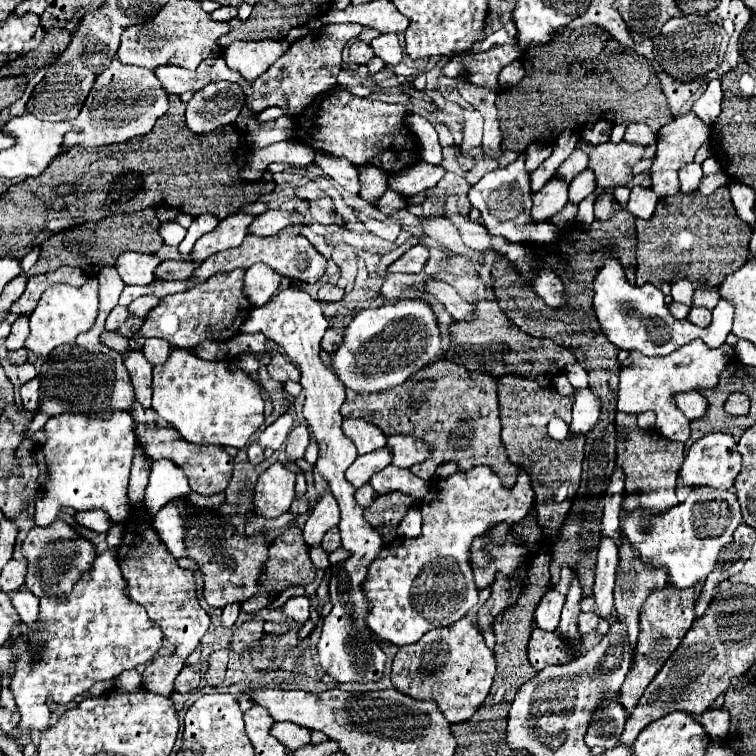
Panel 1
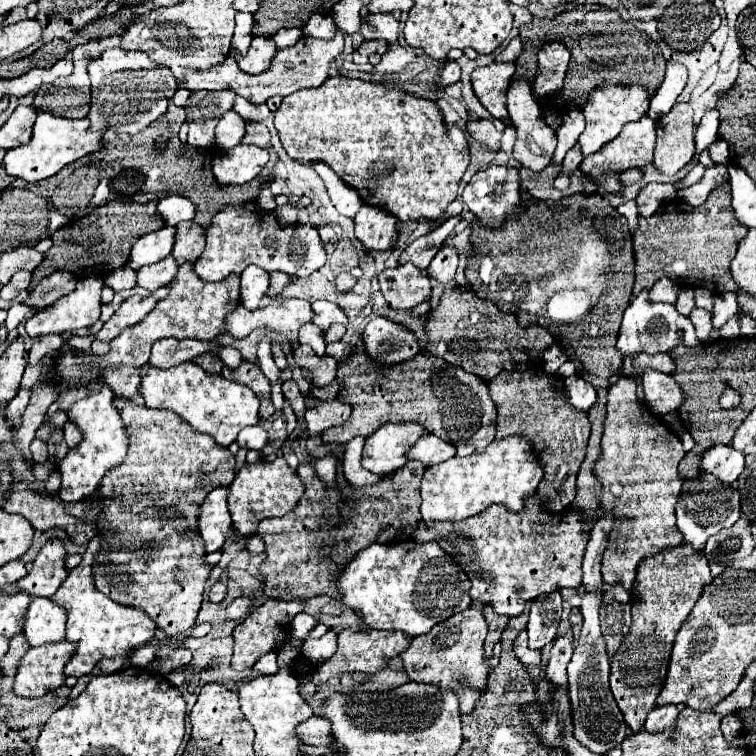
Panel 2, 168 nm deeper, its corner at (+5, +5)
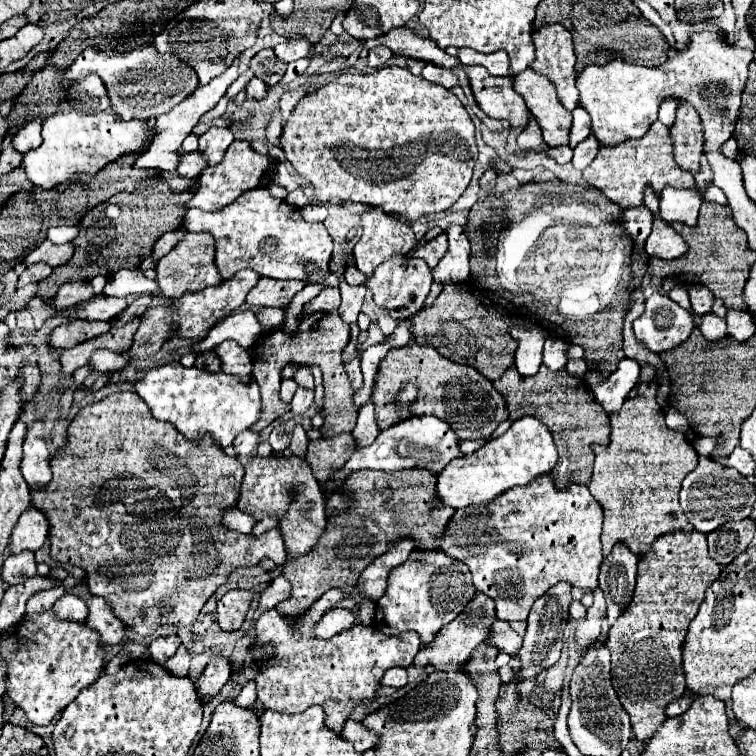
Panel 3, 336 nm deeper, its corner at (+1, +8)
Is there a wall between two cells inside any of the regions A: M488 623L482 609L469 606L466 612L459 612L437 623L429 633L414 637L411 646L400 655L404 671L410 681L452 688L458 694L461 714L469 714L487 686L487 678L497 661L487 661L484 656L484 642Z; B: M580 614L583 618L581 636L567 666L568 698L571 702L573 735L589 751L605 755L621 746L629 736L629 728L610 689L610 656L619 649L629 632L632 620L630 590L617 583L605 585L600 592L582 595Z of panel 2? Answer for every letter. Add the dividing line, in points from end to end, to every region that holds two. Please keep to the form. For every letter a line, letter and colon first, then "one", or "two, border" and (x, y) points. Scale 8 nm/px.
A: one
B: two, border (604, 590), (598, 616), (606, 651), (609, 656)

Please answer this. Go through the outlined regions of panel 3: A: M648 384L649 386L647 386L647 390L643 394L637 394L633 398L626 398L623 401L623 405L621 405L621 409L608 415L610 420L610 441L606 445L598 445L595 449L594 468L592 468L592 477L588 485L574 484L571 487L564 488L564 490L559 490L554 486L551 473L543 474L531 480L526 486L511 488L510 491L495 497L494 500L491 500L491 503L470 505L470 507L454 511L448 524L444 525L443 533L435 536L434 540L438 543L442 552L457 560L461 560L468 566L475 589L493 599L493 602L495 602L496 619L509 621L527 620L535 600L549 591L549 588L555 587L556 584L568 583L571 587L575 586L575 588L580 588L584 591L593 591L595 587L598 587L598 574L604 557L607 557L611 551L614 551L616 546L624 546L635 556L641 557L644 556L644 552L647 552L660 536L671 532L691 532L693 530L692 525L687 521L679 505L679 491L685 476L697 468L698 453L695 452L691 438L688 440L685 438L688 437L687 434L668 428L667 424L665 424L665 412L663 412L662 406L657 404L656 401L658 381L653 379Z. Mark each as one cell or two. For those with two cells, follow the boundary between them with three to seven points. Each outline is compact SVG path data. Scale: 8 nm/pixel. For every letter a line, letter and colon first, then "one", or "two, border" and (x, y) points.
A: two, border (588, 485), (588, 491), (598, 503), (603, 515), (599, 541), (601, 553), (604, 556)

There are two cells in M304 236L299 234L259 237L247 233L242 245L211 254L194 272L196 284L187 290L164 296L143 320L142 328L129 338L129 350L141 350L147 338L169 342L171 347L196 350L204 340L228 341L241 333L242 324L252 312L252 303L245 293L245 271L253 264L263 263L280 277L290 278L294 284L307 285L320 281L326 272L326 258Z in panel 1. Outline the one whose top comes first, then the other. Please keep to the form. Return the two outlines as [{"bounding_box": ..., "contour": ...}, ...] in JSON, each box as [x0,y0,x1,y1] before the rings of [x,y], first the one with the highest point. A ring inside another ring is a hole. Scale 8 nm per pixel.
[{"bounding_box":[191,233,327,284],"contour":[[[247,233],[242,245],[211,254],[208,259],[199,263],[198,269],[194,272],[191,280],[194,283],[201,283],[216,273],[231,272],[234,269],[244,269],[246,271],[253,264],[263,263],[278,272],[280,277],[285,276],[293,280],[294,284],[314,284],[320,281],[327,268],[326,258],[316,250],[309,240],[297,233],[281,235],[279,238],[259,237]]]},{"bounding_box":[129,269,253,350],"contour":[[[234,269],[216,273],[187,290],[164,296],[143,320],[137,334],[129,338],[129,350],[141,350],[145,340],[151,337],[167,340],[171,347],[196,350],[197,344],[204,340],[228,341],[237,336],[253,309],[245,293],[244,279],[244,269]]]}]

